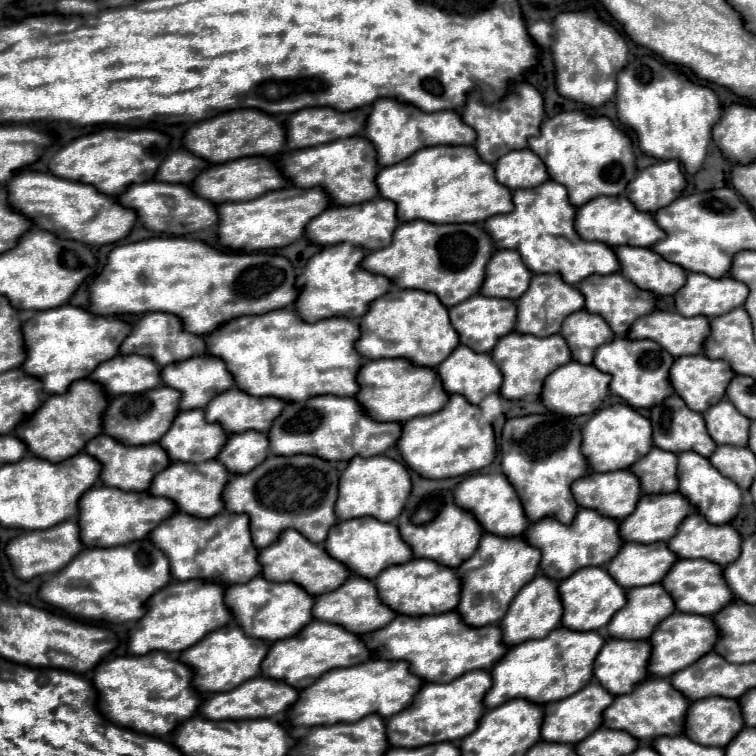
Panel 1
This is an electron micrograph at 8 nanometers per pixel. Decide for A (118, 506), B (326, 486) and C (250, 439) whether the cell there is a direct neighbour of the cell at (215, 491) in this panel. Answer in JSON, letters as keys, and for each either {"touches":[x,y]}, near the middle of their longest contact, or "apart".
{"A":{"touches":[165,497]},"B":{"touches":[223,491]},"C":{"touches":[224,466]}}

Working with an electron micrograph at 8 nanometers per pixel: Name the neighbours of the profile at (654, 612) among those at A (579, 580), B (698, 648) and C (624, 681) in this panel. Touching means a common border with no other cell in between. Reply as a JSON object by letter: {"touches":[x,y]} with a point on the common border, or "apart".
{"A":{"touches":[616,609]},"B":{"touches":[659,623]},"C":{"touches":[627,639]}}

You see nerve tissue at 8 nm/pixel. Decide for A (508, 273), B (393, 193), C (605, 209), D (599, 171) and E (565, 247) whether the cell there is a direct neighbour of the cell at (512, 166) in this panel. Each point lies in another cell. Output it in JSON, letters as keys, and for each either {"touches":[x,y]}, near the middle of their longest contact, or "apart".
{"A":"apart","B":{"touches":[499,181]},"C":"apart","D":{"touches":[541,160]},"E":{"touches":[531,187]}}

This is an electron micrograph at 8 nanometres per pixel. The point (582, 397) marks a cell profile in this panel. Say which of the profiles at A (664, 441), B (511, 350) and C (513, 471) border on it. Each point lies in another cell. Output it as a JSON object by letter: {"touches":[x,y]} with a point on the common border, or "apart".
{"A":"apart","B":{"touches":[551,374]},"C":{"touches":[561,413]}}

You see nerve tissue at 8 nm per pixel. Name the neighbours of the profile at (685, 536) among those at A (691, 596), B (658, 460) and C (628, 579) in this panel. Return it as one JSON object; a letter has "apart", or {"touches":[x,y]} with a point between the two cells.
{"A":{"touches":[703,558]},"B":"apart","C":{"touches":[672,551]}}

